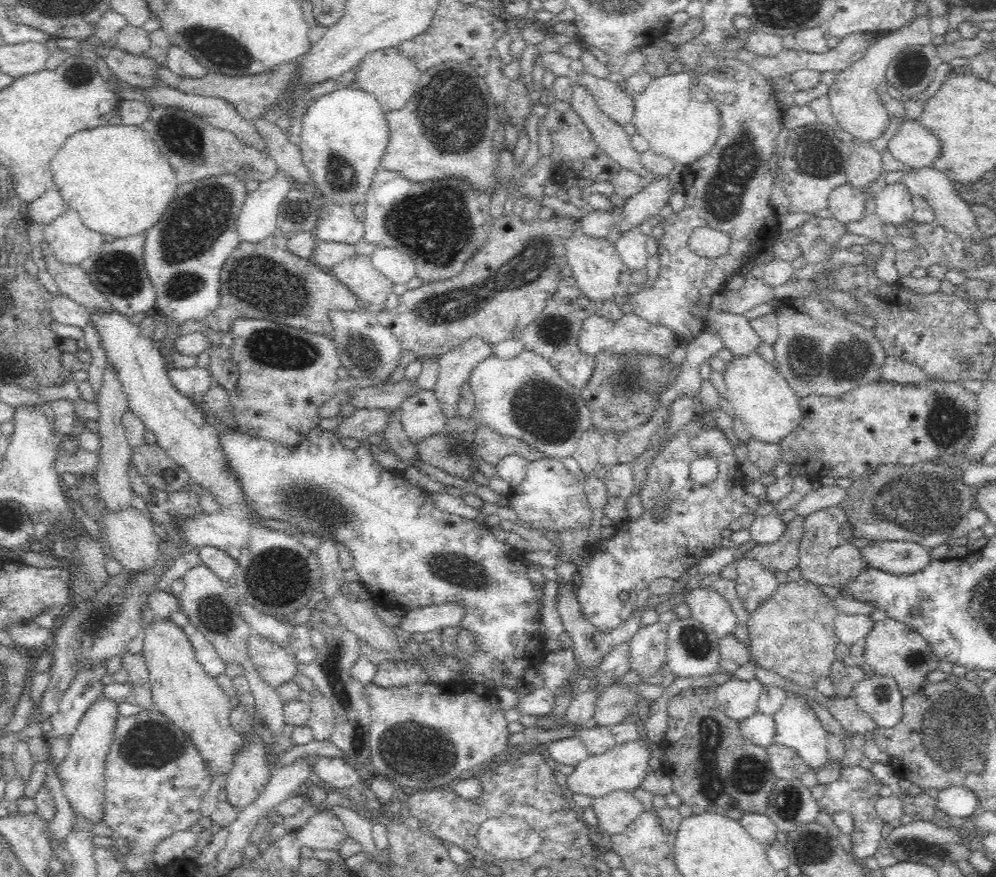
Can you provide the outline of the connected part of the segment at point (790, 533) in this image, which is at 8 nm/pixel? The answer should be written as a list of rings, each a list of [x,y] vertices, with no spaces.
[[[797,515],[785,526],[784,534],[776,541],[755,545],[744,555],[757,560],[770,572],[788,572],[799,566],[799,544],[803,535],[805,517]]]

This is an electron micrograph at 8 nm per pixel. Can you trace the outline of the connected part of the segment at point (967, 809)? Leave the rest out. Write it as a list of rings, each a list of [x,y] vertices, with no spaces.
[[[952,785],[937,796],[937,808],[954,820],[970,817],[978,806],[976,793],[964,785]]]

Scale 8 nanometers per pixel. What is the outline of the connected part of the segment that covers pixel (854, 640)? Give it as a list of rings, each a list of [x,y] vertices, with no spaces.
[[[838,613],[835,618],[835,633],[845,646],[858,644],[864,647],[865,638],[874,626],[874,621],[863,614]]]

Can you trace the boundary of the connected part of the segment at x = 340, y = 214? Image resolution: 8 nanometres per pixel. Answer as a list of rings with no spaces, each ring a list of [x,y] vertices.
[[[326,202],[312,234],[316,242],[338,242],[354,247],[364,241],[364,232],[363,222],[356,219],[349,206]]]

